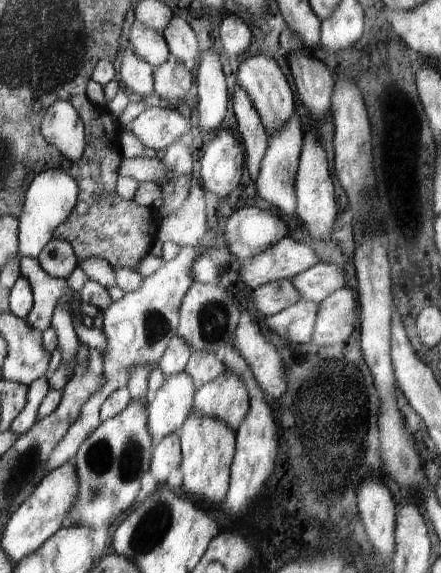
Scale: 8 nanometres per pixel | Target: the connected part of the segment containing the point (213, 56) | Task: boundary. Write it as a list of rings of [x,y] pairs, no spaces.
[[[205,51],[195,67],[199,95],[199,130],[202,134],[220,128],[229,105],[229,91],[219,55],[215,51]]]

